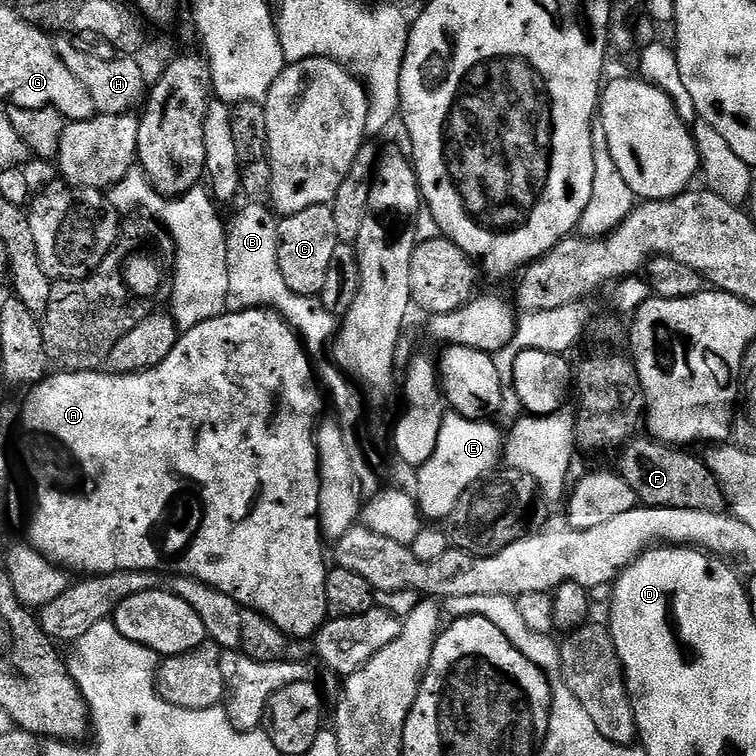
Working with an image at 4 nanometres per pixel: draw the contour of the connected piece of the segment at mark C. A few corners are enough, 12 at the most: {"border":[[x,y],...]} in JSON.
{"border":[[332,205],[283,217],[278,265],[294,294],[319,297],[338,241]]}

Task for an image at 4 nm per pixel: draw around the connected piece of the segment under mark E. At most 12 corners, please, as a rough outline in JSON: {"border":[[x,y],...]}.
{"border":[[449,411],[414,497],[425,521],[497,471],[505,437]]}

